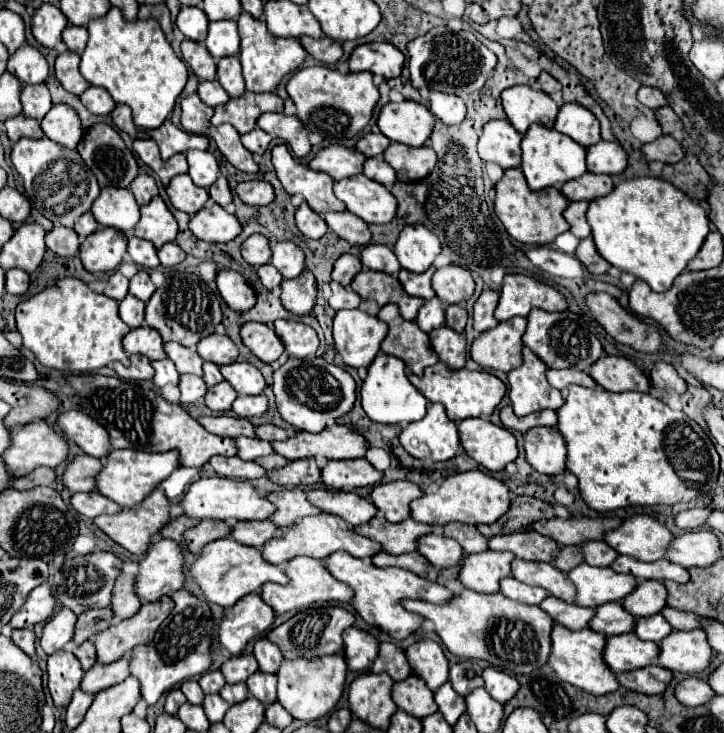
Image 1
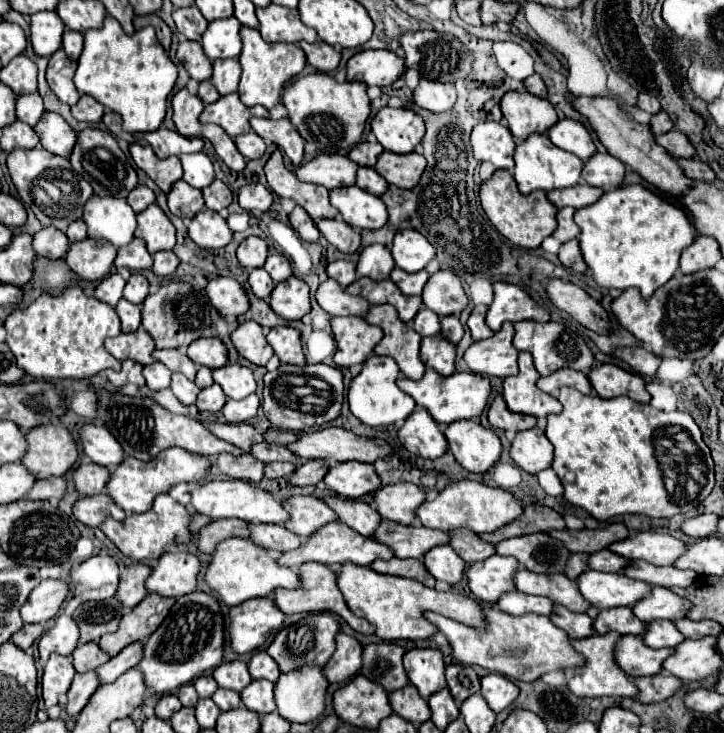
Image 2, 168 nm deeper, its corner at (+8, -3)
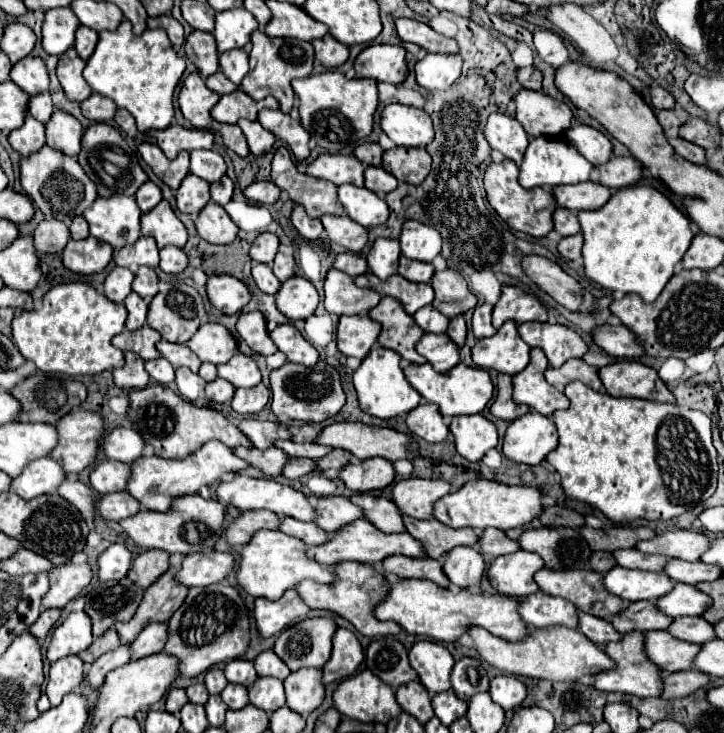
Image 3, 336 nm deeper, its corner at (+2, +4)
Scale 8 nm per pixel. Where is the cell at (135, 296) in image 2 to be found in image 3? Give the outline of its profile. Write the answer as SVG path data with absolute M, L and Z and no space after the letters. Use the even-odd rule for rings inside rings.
M139 267L135 279L133 279L133 291L151 299L159 289L157 289L157 273L151 267Z

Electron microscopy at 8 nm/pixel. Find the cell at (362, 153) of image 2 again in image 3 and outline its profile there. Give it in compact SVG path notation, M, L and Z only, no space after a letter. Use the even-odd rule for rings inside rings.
M361 143L355 147L355 157L363 163L363 165L381 165L381 155L383 149L379 143Z

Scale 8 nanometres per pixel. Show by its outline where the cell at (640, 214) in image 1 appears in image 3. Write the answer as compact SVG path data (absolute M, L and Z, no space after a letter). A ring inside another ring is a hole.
M649 185L623 187L613 193L605 207L579 211L577 217L585 237L585 275L605 289L637 293L645 303L659 297L693 239L689 219Z

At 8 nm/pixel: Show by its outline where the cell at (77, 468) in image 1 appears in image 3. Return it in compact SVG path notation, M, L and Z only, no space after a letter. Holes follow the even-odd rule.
M105 459L91 469L91 487L101 495L113 493L113 491L123 491L127 487L129 471L131 471L129 465L125 465L121 461Z

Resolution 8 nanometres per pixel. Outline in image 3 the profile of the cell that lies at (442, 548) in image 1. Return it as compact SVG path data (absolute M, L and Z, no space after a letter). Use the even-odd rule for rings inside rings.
M453 547L449 555L443 557L443 573L457 587L477 585L483 577L485 561L475 547Z

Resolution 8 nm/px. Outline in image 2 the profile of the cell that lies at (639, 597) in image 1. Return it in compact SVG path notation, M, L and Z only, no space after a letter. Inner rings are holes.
M653 588L645 600L633 606L633 612L643 622L653 622L663 618L675 622L677 618L685 618L691 608L693 604L687 598L677 596L669 588Z

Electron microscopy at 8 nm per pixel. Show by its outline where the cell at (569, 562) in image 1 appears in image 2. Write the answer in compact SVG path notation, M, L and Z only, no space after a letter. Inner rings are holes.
M571 554L569 566L565 568L565 576L567 576L569 580L577 580L579 574L583 574L585 570L589 570L587 560L589 560L587 554Z

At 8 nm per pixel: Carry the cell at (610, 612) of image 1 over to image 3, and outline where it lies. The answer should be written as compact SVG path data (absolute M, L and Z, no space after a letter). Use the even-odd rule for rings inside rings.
M635 601L625 607L619 615L613 615L611 623L619 633L629 631L651 631L651 629L667 629L671 625L671 617L661 613L651 601Z

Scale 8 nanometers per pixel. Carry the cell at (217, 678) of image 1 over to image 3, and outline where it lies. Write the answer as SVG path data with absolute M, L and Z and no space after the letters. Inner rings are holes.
M209 669L205 673L205 687L207 687L209 695L221 693L225 689L225 685L227 685L227 679L225 679L225 675L223 675L221 669Z

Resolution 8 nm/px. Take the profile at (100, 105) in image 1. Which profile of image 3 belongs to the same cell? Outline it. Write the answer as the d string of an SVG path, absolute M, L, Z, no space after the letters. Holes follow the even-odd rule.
M93 93L91 97L87 97L81 103L81 111L91 121L111 121L117 111L117 105L113 103L113 99L107 99L103 95Z

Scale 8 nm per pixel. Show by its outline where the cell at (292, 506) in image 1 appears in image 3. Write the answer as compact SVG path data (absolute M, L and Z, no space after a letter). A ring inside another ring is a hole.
M315 497L313 505L317 511L313 523L327 533L335 533L339 527L363 517L363 511L357 505L353 505L347 497Z

